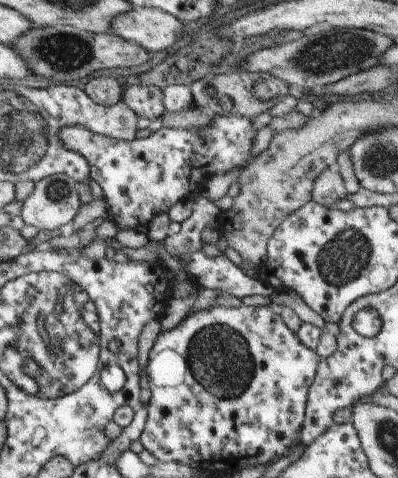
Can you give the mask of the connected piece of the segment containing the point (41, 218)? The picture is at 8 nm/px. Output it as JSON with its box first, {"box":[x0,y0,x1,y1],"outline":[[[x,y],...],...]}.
{"box":[21,174,82,232],"outline":[[[64,174],[50,175],[40,179],[35,183],[34,191],[22,203],[21,217],[25,224],[32,224],[43,232],[44,230],[59,229],[67,222],[72,222],[82,205],[78,187],[79,182]]]}

